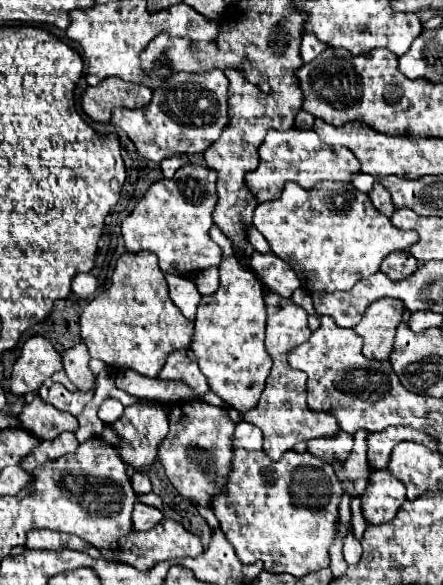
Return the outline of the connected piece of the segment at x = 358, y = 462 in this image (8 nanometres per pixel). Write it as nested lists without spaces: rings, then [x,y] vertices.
[[[357,431],[355,433],[355,447],[351,451],[351,455],[347,457],[347,461],[343,463],[343,469],[337,471],[337,477],[339,481],[357,481],[357,479],[363,479],[367,481],[369,479],[369,465],[367,465],[367,431]]]

